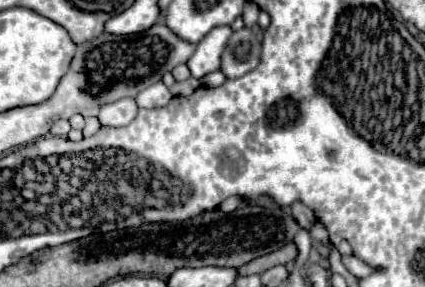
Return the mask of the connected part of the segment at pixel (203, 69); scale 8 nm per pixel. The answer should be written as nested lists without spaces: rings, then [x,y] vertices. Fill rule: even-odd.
[[[218,26],[204,36],[204,40],[196,46],[196,52],[188,60],[188,68],[194,78],[200,80],[210,72],[220,70],[220,56],[230,36],[232,36],[230,26]]]

